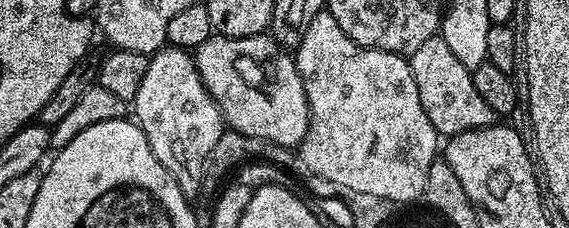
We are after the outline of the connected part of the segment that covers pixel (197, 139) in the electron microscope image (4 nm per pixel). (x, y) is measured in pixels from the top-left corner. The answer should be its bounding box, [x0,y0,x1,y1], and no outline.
[134,45,226,197]

